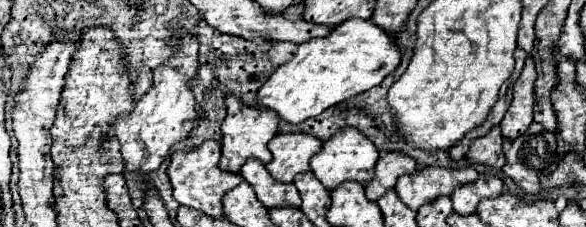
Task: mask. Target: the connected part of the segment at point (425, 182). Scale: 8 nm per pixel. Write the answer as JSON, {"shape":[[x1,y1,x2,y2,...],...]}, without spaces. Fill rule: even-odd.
{"shape":[[424,168,414,176,404,176,396,182,396,194,410,210,420,210,432,204,440,196,450,196,456,188,476,182,478,172,474,168,446,170,446,168]]}

